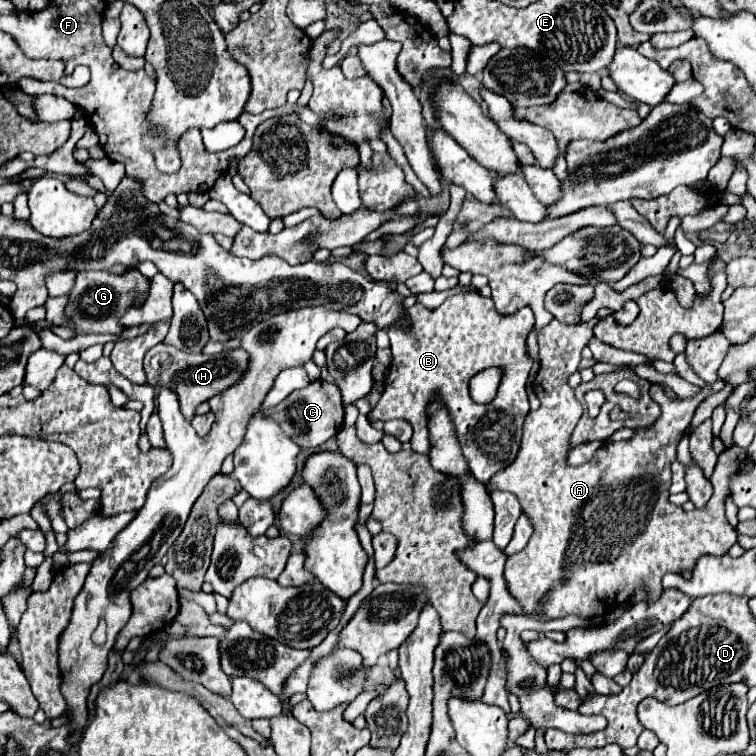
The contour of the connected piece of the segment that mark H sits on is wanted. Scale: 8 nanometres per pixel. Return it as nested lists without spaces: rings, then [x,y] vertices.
[[[158,344],[152,350],[148,350],[144,358],[144,370],[148,376],[150,386],[168,386],[176,390],[182,406],[182,414],[186,418],[194,418],[196,408],[202,402],[208,402],[210,398],[222,394],[230,386],[238,384],[240,378],[248,370],[248,354],[244,348],[234,348],[230,352],[220,352],[216,356],[206,356],[206,354],[188,354],[182,352],[170,344]]]

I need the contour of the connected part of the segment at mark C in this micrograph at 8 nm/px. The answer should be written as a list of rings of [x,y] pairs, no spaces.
[[[324,380],[310,382],[304,390],[296,390],[284,402],[266,410],[266,416],[280,424],[280,428],[302,448],[318,448],[328,442],[340,428],[344,420],[344,404],[340,390]]]

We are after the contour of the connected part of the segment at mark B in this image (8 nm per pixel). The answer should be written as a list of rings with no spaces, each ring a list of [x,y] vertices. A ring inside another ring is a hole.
[[[464,292],[448,296],[436,310],[414,304],[408,308],[408,318],[408,330],[400,330],[396,326],[388,328],[394,358],[390,370],[386,372],[382,398],[376,410],[368,414],[368,419],[370,422],[386,422],[392,418],[408,420],[414,428],[412,450],[428,454],[430,442],[426,428],[426,406],[434,394],[442,396],[454,420],[458,440],[472,474],[480,482],[488,484],[492,475],[516,458],[524,418],[530,412],[526,380],[532,368],[532,360],[526,354],[526,338],[534,328],[534,314],[530,308],[522,308],[508,316],[498,314],[492,298],[486,298],[480,292]],[[490,366],[502,368],[504,378],[496,398],[490,404],[476,404],[470,398],[468,382],[474,374]],[[486,414],[488,426],[480,426]]]

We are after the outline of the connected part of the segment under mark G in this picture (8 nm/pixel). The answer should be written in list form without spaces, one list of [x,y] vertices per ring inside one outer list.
[[[134,268],[128,270],[124,276],[114,276],[108,272],[80,272],[76,278],[76,286],[70,292],[70,304],[66,306],[66,316],[72,316],[74,324],[84,332],[118,334],[122,332],[118,320],[130,308],[128,302],[132,302],[132,298],[140,294],[146,294],[148,288],[150,280],[144,278]]]

